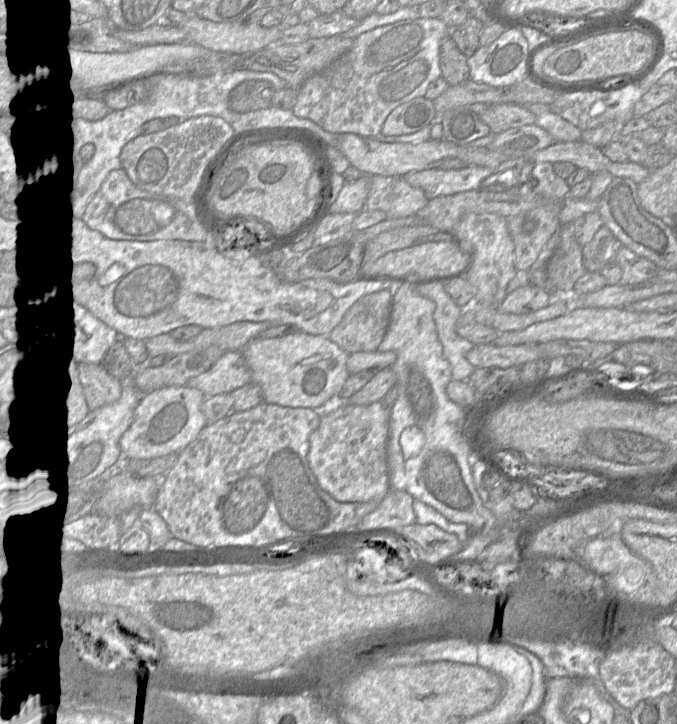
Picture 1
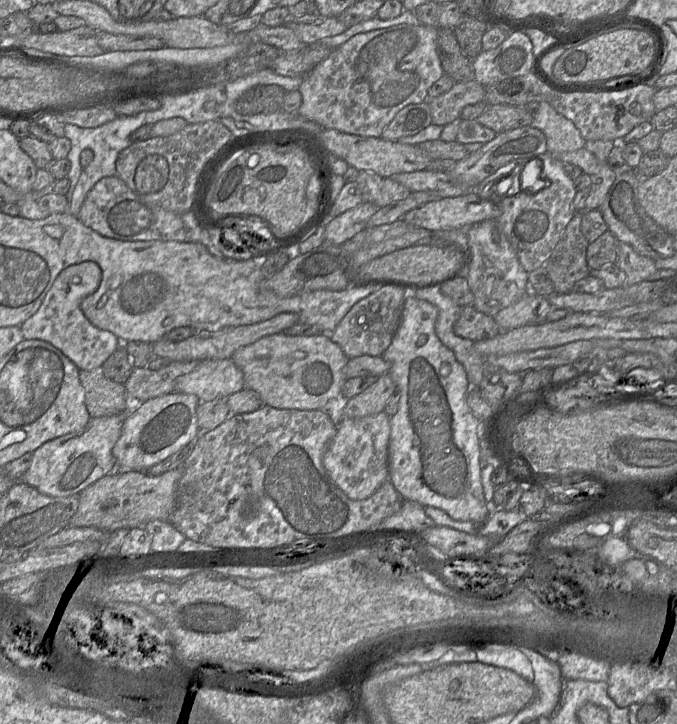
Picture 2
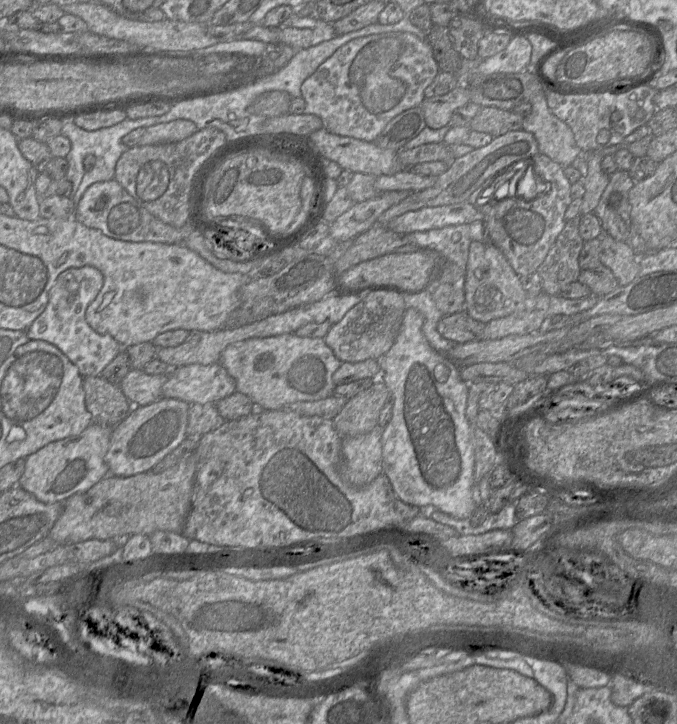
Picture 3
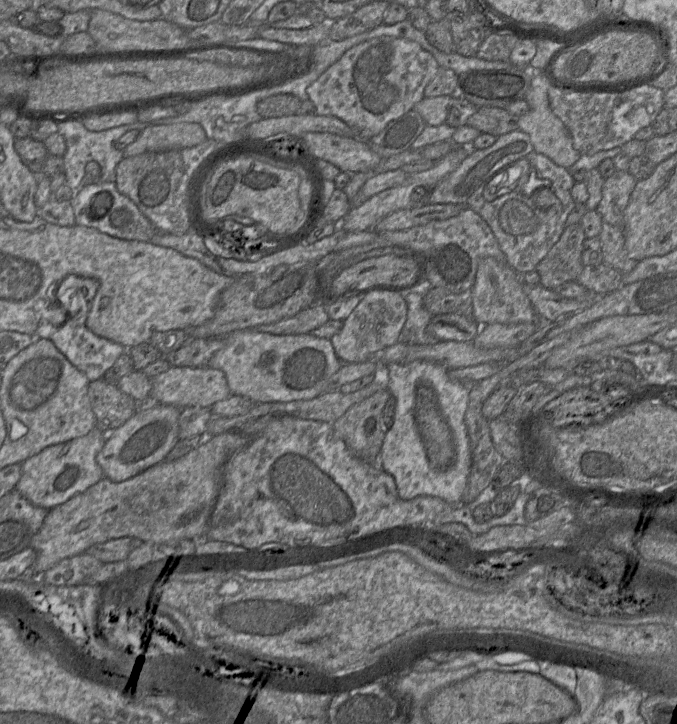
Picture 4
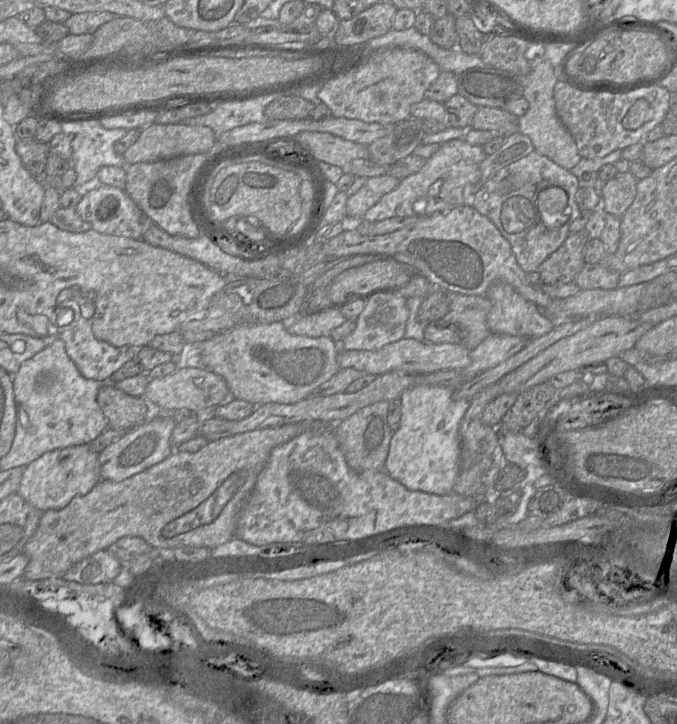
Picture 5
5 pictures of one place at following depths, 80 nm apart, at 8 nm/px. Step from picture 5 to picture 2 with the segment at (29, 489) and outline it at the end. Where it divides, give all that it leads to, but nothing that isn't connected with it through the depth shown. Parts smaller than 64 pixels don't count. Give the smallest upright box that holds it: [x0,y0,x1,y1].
[20,416,124,497]

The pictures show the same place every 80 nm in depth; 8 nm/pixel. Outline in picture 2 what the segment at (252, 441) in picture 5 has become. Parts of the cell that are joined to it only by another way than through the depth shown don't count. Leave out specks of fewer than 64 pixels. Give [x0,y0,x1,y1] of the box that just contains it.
[69,466,182,532]

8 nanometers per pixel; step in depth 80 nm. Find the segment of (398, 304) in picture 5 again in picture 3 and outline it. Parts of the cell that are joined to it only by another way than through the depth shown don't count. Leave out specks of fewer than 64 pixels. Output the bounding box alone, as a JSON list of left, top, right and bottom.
[324,289,407,362]

